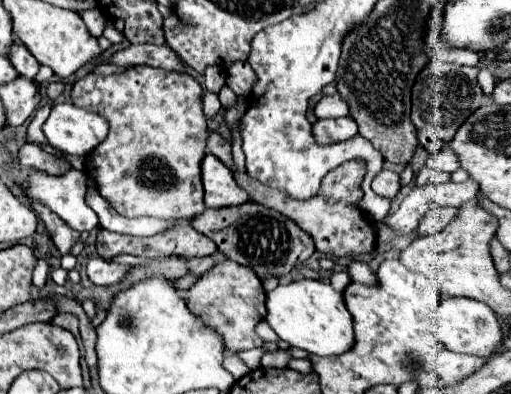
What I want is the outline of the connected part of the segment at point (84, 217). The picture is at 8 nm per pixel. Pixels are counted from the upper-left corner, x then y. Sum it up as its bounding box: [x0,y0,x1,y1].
[28,169,98,231]

